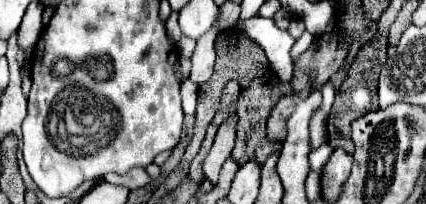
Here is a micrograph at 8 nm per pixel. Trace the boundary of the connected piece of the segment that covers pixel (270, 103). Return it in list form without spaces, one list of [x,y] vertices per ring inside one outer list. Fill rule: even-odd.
[[[266,72],[260,78],[254,78],[252,84],[246,90],[240,92],[238,110],[236,110],[236,114],[238,114],[238,128],[236,128],[238,130],[238,138],[236,138],[236,146],[232,150],[232,156],[234,156],[234,160],[238,160],[240,166],[250,162],[250,160],[258,160],[262,164],[270,154],[276,154],[280,150],[280,142],[272,142],[268,138],[268,134],[266,134],[266,120],[270,116],[270,110],[276,106],[276,102],[282,96],[290,94],[290,92],[292,92],[290,84],[282,82],[272,72]]]

